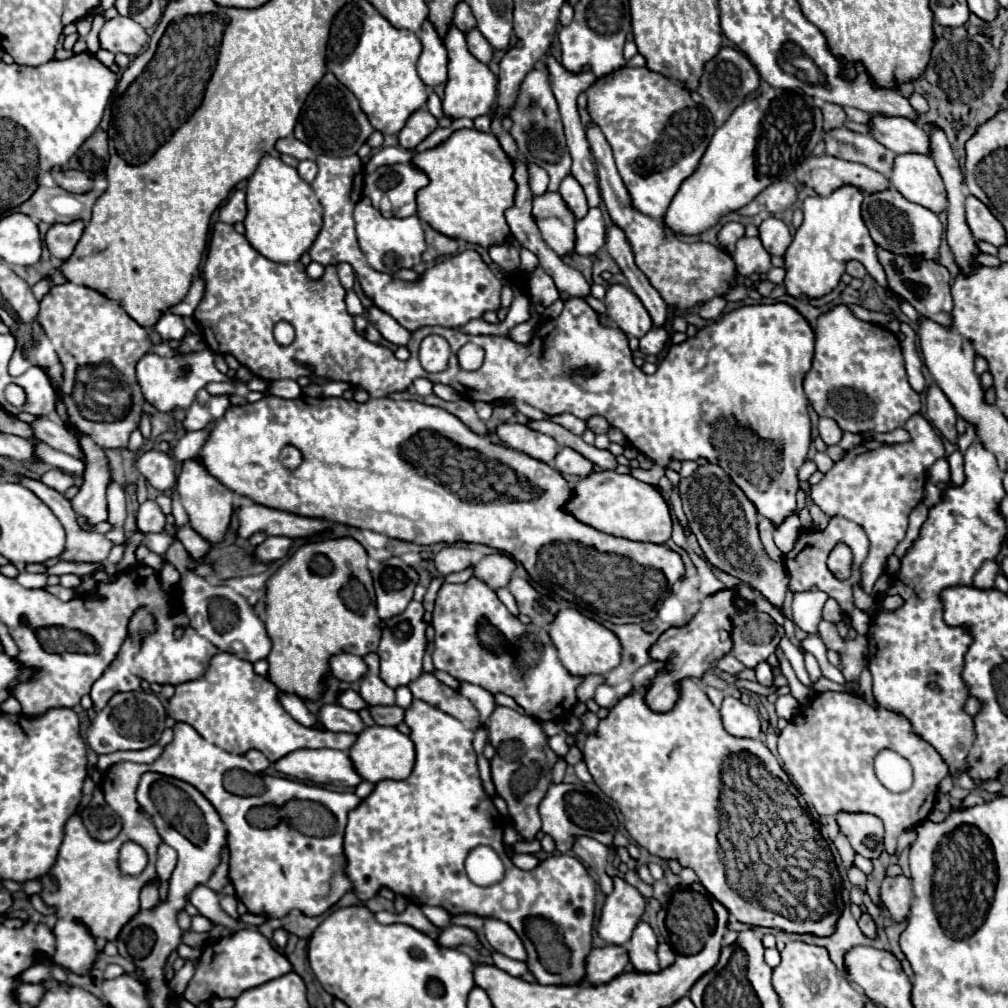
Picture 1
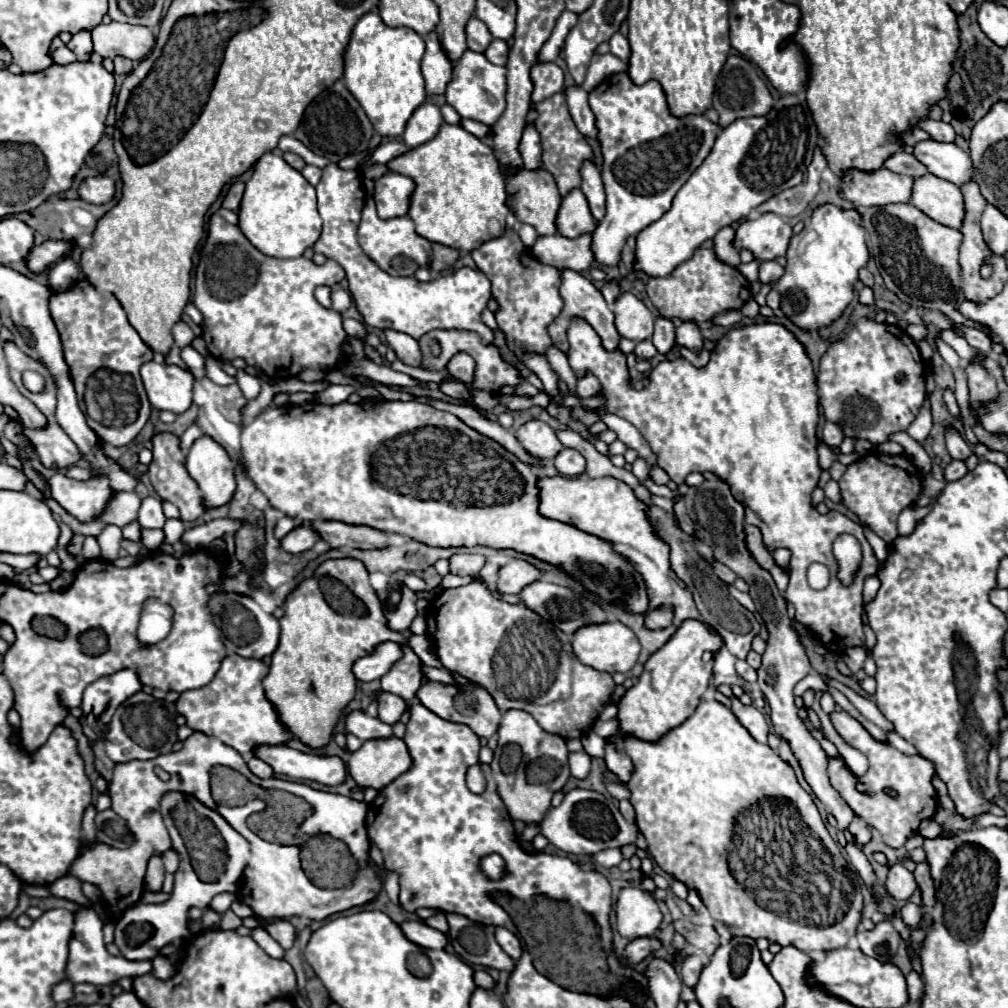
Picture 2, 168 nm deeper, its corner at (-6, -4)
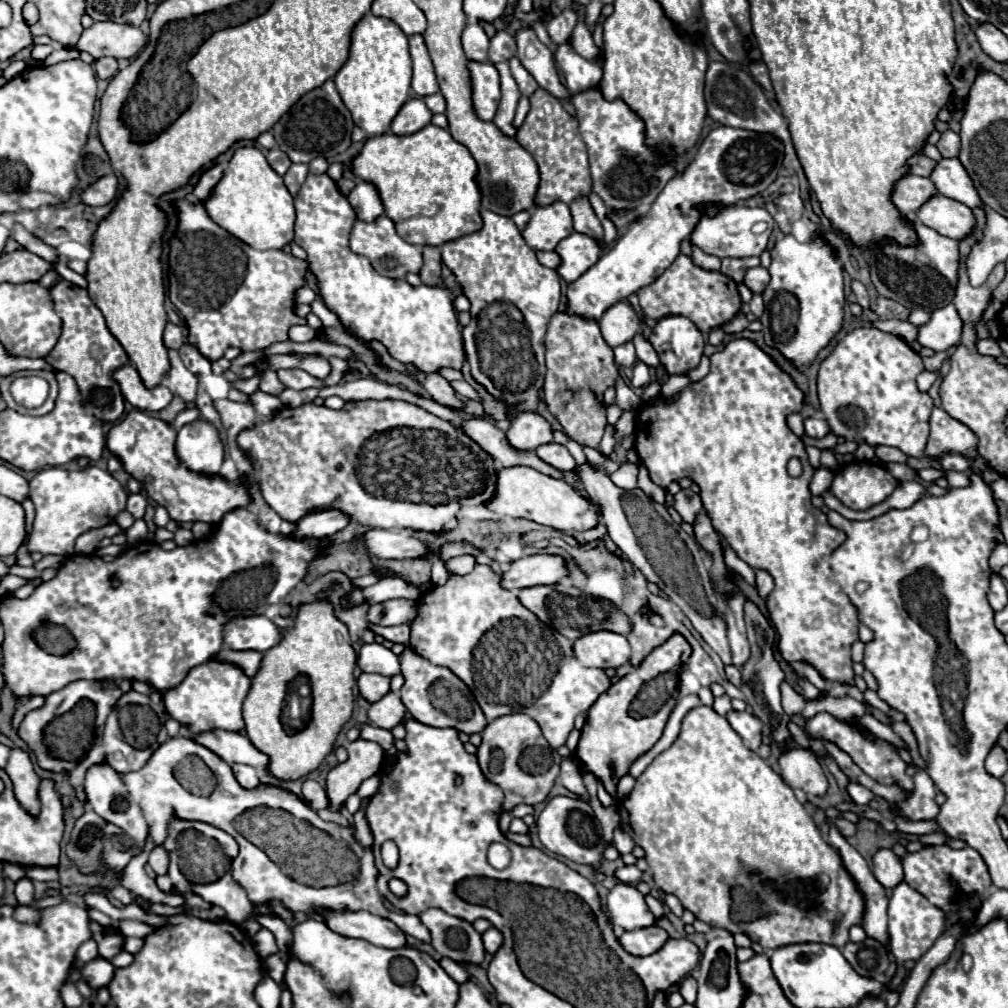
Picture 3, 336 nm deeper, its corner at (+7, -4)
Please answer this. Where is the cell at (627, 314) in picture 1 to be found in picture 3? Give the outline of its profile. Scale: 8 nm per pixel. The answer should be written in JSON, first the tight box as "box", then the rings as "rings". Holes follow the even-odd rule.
{"box":[598,301,640,347],"rings":[[[620,301],[620,303],[612,305],[602,315],[598,325],[600,325],[604,341],[610,347],[618,347],[622,343],[632,341],[632,337],[640,331],[640,319],[626,301]]]}

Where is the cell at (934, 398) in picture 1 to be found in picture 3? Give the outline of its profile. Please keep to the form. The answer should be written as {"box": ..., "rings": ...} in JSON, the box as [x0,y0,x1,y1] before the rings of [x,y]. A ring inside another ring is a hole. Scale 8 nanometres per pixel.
{"box":[942,455,970,471],"rings":[[[944,455],[942,457],[942,469],[954,469],[954,471],[968,471],[970,461],[962,455]]]}

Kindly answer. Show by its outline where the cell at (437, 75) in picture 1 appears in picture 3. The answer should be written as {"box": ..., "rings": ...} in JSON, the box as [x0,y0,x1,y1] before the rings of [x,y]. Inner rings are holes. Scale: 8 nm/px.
{"box":[408,35,438,97],"rings":[[[422,35],[408,37],[410,41],[410,55],[412,59],[411,93],[413,96],[426,97],[438,93],[438,81],[434,75],[432,59],[428,55],[426,43]]]}

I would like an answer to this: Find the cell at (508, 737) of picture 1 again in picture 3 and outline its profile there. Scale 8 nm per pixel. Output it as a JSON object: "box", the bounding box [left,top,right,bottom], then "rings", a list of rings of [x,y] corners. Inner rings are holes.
{"box":[476,713,562,811],"rings":[[[512,713],[490,721],[482,731],[482,743],[476,757],[486,779],[504,791],[504,811],[510,811],[520,803],[536,805],[544,801],[560,773],[562,763],[558,751],[544,739],[538,723],[524,713]]]}

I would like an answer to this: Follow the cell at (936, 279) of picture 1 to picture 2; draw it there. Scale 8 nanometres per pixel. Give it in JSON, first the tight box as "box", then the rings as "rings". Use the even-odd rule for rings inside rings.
{"box":[953,323,991,353],"rings":[[[955,323],[953,327],[963,333],[965,341],[967,341],[971,347],[975,347],[975,349],[979,349],[979,351],[985,351],[985,353],[991,351],[991,339],[989,339],[983,331],[979,331],[979,329],[975,329],[975,327],[961,325],[961,323]]]}

